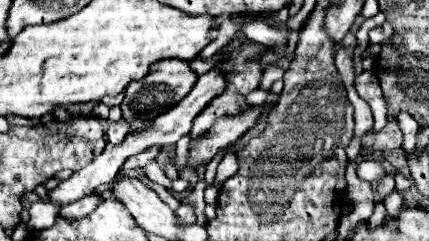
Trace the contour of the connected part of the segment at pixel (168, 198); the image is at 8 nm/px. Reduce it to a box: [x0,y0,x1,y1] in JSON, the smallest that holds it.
[139,177,180,211]

